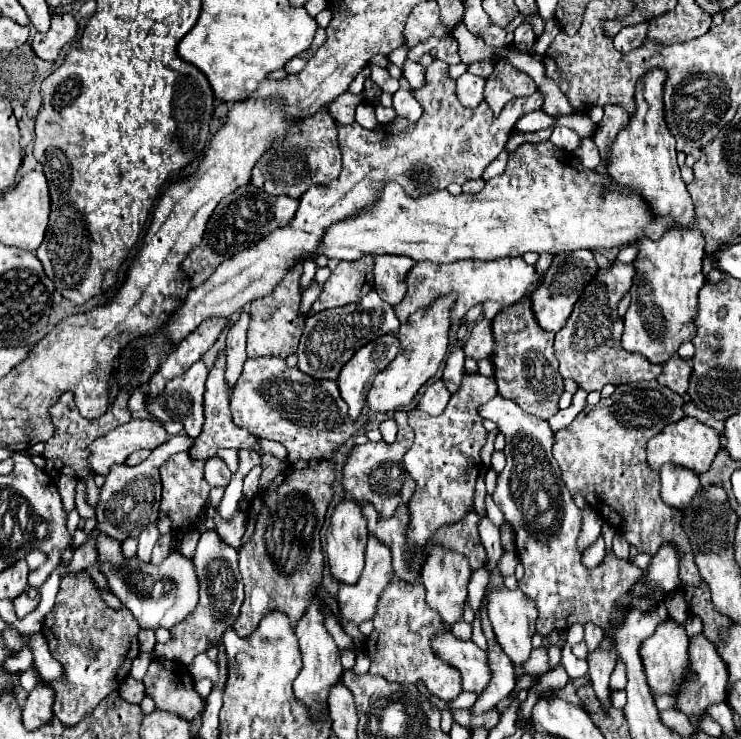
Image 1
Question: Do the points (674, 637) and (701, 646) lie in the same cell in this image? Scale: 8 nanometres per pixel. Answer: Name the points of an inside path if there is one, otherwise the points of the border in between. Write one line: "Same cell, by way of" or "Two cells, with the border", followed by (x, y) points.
Two cells, with the border (674, 696), (685, 686), (686, 680), (692, 677), (689, 655), (690, 638)

